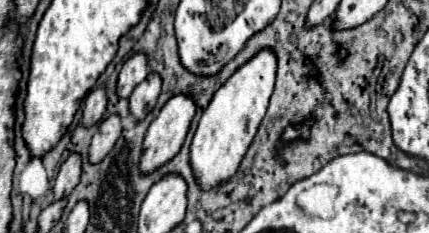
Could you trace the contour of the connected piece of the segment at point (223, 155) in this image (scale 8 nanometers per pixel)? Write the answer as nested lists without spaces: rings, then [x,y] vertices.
[[[272,48],[258,50],[246,64],[242,64],[214,94],[208,108],[204,110],[198,130],[190,146],[190,164],[202,190],[228,180],[244,158],[260,120],[266,114],[270,94],[274,90],[278,58]]]

